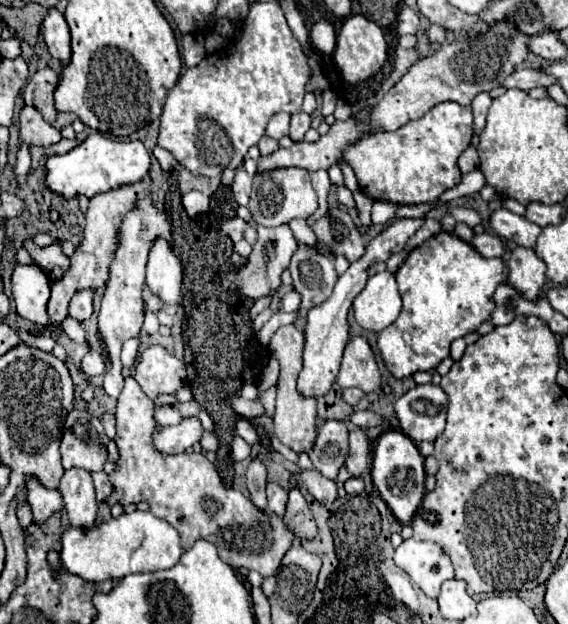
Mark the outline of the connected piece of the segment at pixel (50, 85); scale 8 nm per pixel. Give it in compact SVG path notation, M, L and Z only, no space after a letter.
M42 69L42 71L36 71L32 75L32 79L28 81L26 89L30 95L30 99L34 101L34 107L42 113L42 117L54 125L56 129L72 123L76 119L74 113L60 113L56 111L54 107L54 91L60 83L60 73L58 71L52 71L52 69Z

